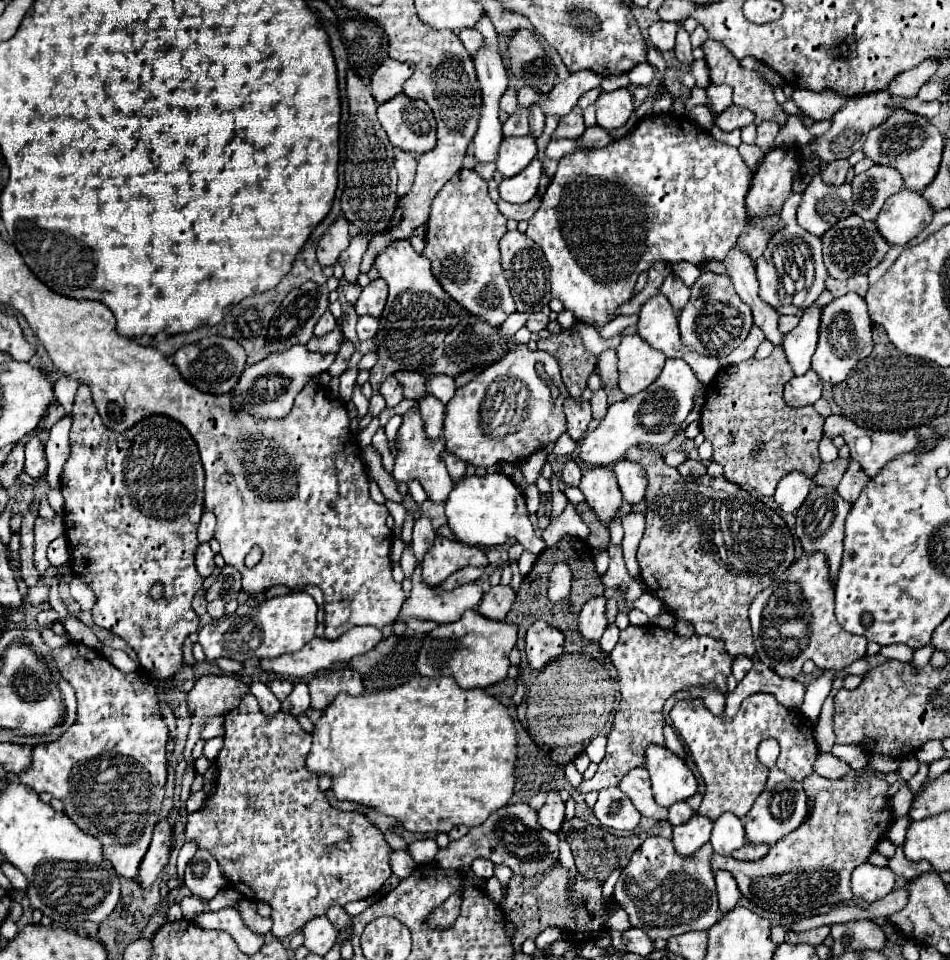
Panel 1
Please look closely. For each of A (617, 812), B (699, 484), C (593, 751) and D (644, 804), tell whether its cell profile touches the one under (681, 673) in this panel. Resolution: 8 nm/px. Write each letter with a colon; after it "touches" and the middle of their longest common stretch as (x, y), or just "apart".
A: touches (606, 787)
B: touches (716, 639)
C: touches (605, 749)
D: touches (627, 772)

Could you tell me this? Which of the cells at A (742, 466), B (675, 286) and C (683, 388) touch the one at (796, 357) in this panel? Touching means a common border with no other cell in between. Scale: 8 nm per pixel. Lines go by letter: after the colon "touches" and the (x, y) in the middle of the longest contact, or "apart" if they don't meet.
A: touches (786, 360)
B: apart
C: apart

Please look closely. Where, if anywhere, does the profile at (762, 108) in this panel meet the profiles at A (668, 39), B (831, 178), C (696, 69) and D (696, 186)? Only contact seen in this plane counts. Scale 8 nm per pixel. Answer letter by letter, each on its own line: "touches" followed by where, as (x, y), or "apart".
A: apart
B: apart
C: touches (708, 70)
D: apart

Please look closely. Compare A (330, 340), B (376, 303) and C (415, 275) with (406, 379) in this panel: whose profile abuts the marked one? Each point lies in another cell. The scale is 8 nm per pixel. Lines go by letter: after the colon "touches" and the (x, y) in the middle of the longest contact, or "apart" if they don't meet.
A: apart
B: apart
C: touches (409, 371)

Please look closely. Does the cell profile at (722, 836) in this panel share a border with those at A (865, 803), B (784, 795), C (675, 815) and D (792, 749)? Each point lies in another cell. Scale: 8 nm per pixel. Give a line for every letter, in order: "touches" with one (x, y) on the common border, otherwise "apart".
A: touches (722, 855)
B: touches (744, 831)
C: apart
D: touches (732, 814)

